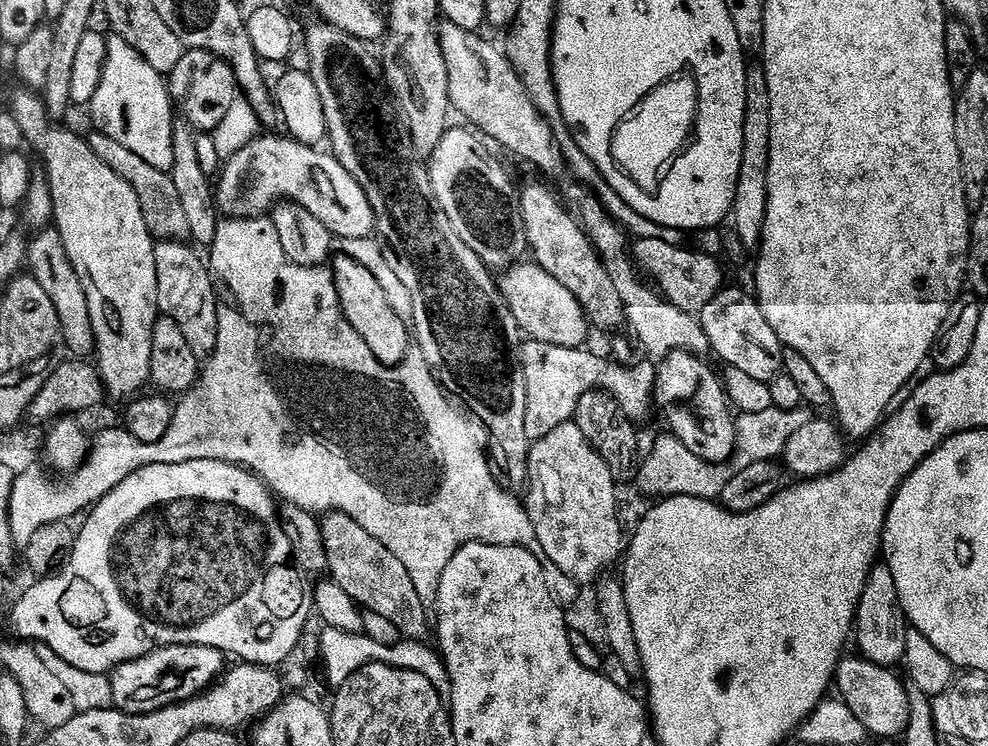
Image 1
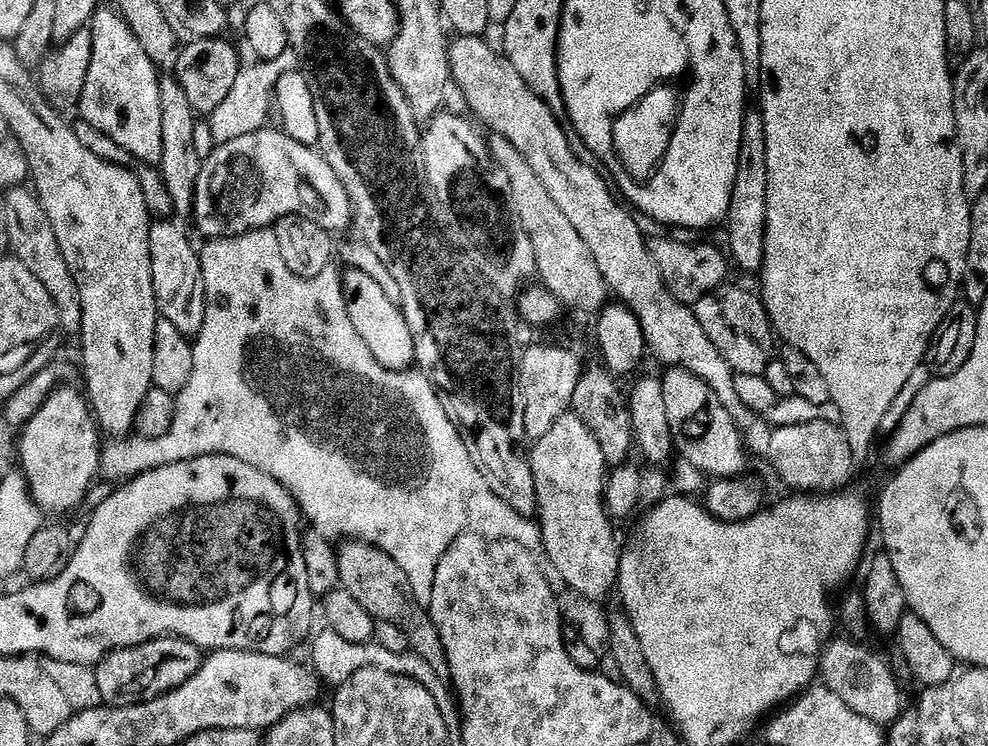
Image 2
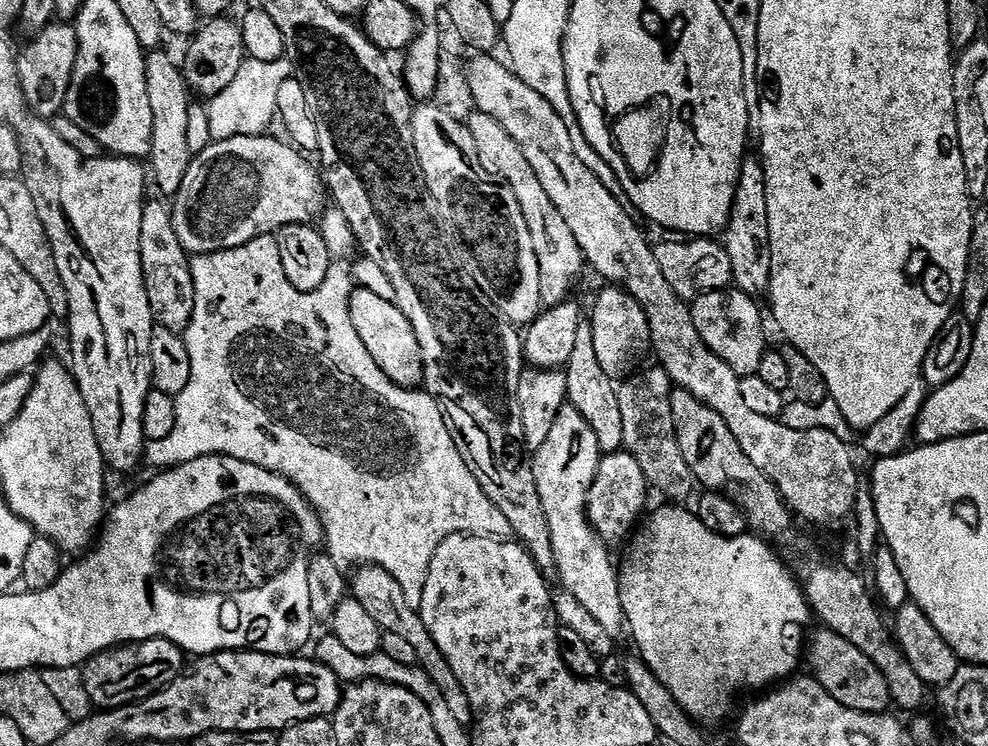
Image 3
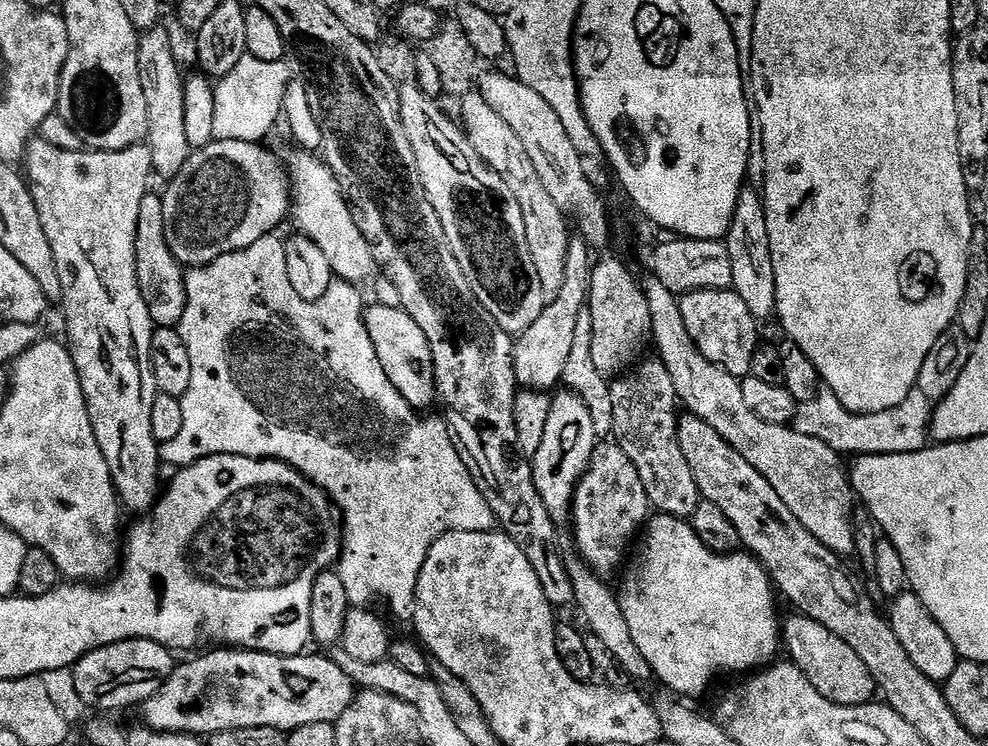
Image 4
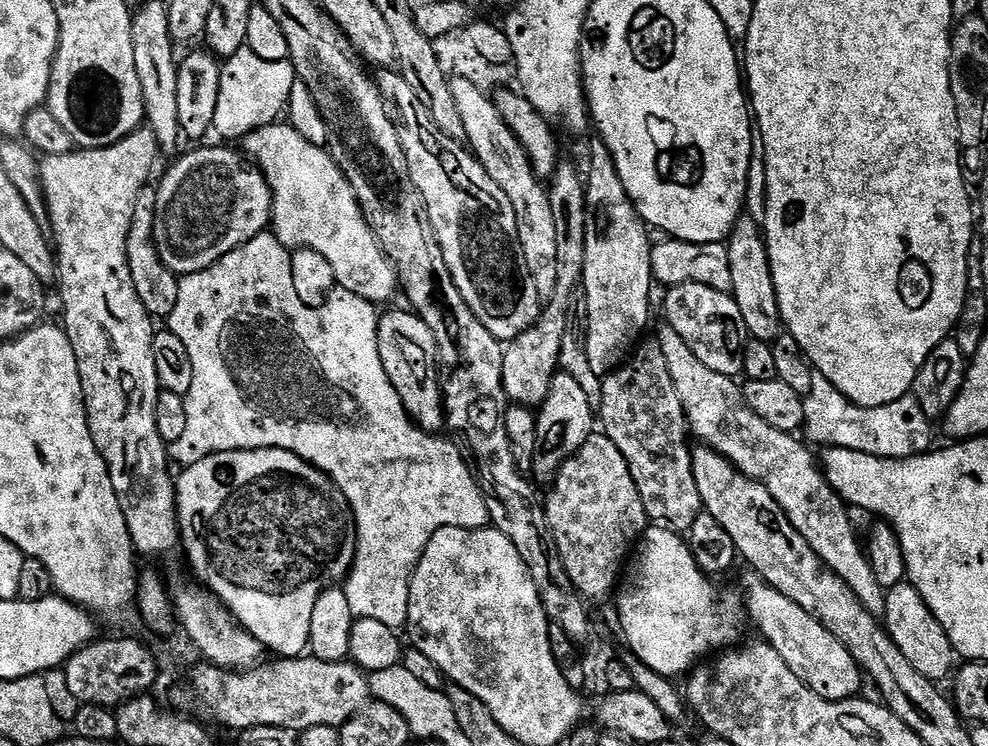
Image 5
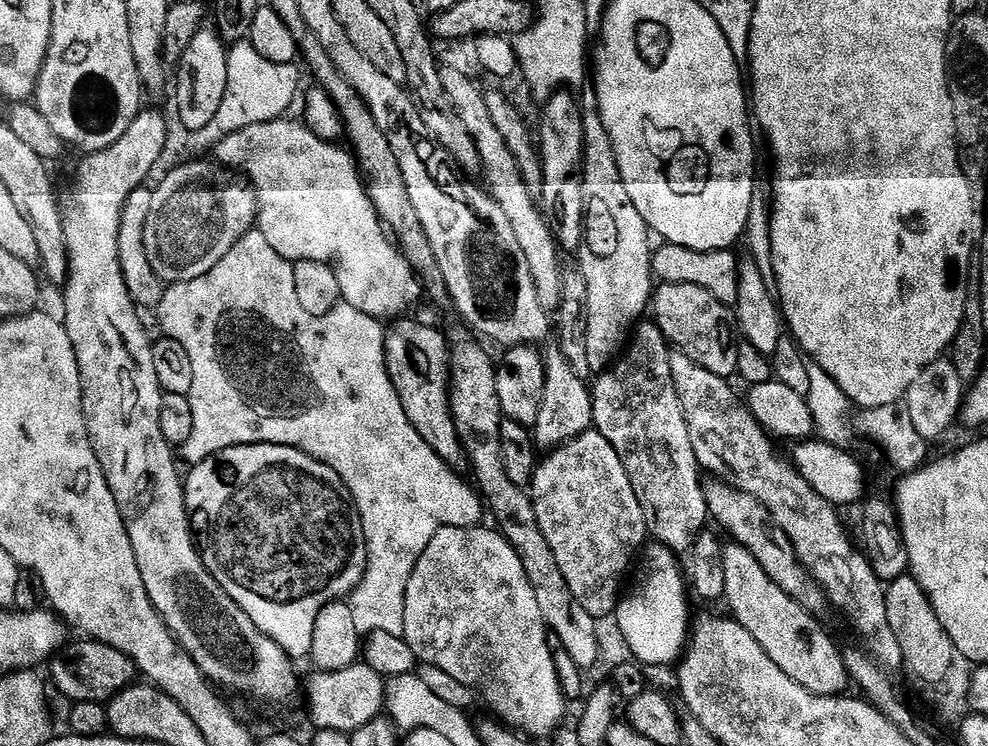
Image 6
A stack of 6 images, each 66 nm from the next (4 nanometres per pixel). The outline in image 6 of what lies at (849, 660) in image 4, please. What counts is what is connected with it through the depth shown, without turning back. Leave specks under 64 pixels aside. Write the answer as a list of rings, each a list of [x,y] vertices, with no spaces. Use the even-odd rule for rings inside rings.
[[[725,543],[722,566],[726,570],[724,600],[726,605],[728,604],[730,610],[728,612],[753,635],[758,644],[781,667],[782,672],[788,674],[794,682],[798,682],[806,690],[819,696],[839,696],[847,693],[848,688],[850,688],[850,677],[844,665],[844,652],[841,649],[836,649],[836,644],[828,637],[827,630],[816,621],[819,619],[813,613],[804,609],[798,602],[794,602],[794,598],[790,598],[790,594],[783,592],[769,578],[766,570],[758,564],[758,558],[754,558],[754,554],[750,554],[750,550],[746,550],[741,544]]]

